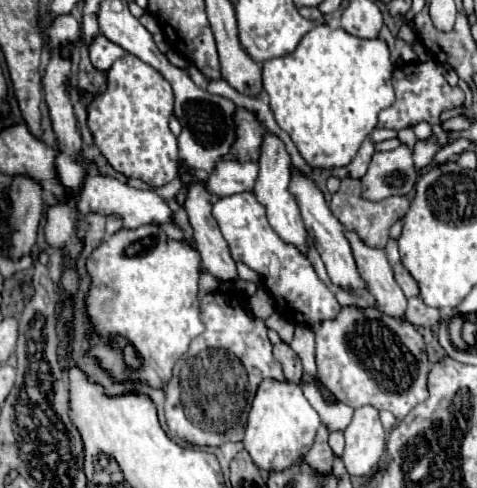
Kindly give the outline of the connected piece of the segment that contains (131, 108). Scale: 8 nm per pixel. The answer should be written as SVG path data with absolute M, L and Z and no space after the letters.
M127 54L111 66L107 72L107 90L97 94L89 104L89 118L87 126L93 134L93 140L101 154L107 158L107 162L121 174L129 178L139 178L145 184L159 188L171 182L177 176L179 170L179 150L177 150L177 138L169 130L169 118L173 114L173 90L169 82L149 64L139 60L133 54Z

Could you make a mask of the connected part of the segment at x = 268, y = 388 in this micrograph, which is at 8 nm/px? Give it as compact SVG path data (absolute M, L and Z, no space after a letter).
M263 380L257 396L251 404L243 446L253 458L253 464L267 472L281 472L293 466L299 458L303 458L315 440L319 428L319 414L303 396L299 384L279 382L279 380Z

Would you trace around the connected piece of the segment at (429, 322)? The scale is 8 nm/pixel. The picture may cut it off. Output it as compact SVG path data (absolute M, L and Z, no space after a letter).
M409 298L409 308L407 308L407 320L413 326L435 326L439 322L439 310L437 308L429 308L423 304L421 298Z

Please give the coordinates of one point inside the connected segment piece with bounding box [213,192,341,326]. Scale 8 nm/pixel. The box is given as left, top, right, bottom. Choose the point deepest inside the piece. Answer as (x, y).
(302, 298)

